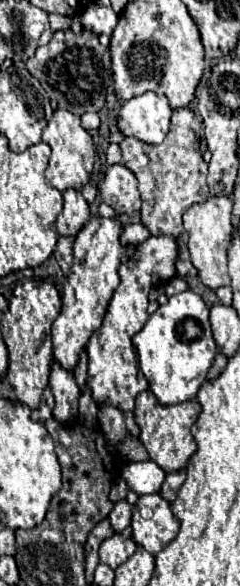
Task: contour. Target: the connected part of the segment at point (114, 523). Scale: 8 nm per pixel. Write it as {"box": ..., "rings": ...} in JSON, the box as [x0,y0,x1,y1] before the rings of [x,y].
{"box":[109,501,133,527],"rings":[[[127,501],[115,503],[113,511],[109,513],[111,527],[127,527],[129,521],[131,521],[131,511],[133,511],[133,507],[131,507]]]}

